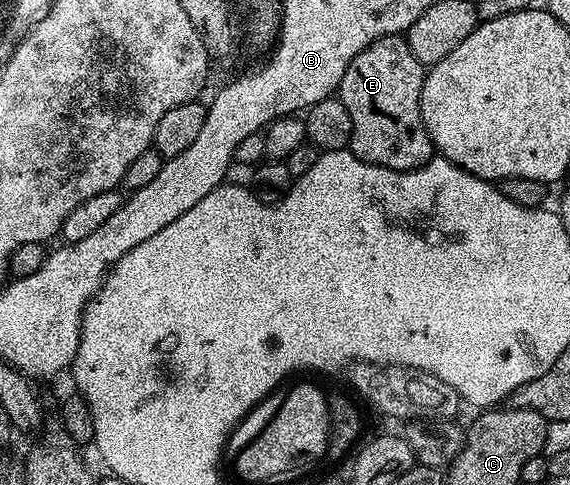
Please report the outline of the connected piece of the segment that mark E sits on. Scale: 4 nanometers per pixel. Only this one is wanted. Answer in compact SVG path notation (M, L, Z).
M404 35L379 38L357 55L351 66L347 66L339 89L339 98L343 106L347 106L347 114L351 114L353 137L349 140L350 152L355 153L363 162L404 172L422 168L433 159L435 149L421 113L421 91L426 71L426 65L420 64L415 54L411 54L408 39Z

